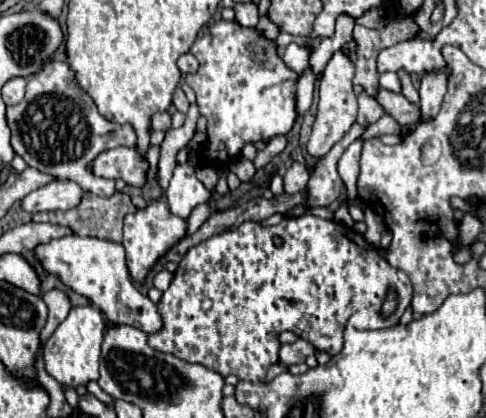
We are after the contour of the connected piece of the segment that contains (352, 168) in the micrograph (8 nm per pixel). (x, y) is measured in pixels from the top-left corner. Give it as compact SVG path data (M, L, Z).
M362 140L352 142L338 162L338 174L348 188L348 200L358 202L358 192L354 192L354 184L358 180L358 156L362 150Z

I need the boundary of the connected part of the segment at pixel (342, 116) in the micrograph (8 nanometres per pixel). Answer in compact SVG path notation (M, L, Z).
M340 48L332 54L330 62L326 64L320 80L320 104L318 104L318 116L312 126L312 136L308 142L308 152L314 158L322 158L356 122L358 114L358 102L356 94L352 90L352 78L354 78L354 62L348 58L348 54Z

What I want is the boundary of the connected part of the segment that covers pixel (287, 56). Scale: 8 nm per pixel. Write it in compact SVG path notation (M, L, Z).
M290 44L284 52L284 62L288 64L290 70L296 74L302 74L310 64L308 58L312 54L312 46L300 46L300 44Z

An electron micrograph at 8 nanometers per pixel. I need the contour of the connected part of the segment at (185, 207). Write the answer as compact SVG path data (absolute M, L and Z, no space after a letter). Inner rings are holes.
M190 154L186 162L176 164L170 186L166 190L166 198L170 204L170 210L176 216L190 216L190 212L198 206L210 200L210 192L204 188L204 184L196 178L196 156Z

